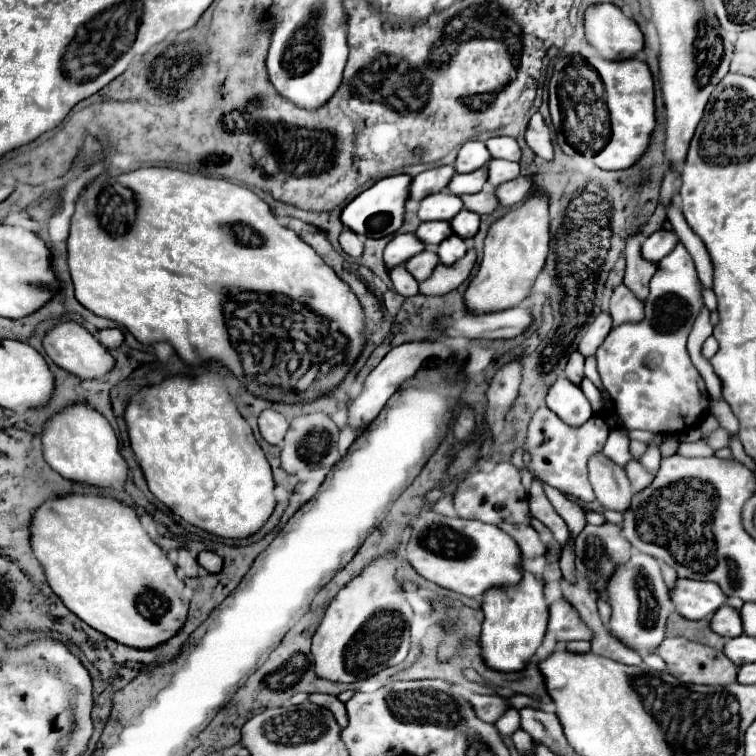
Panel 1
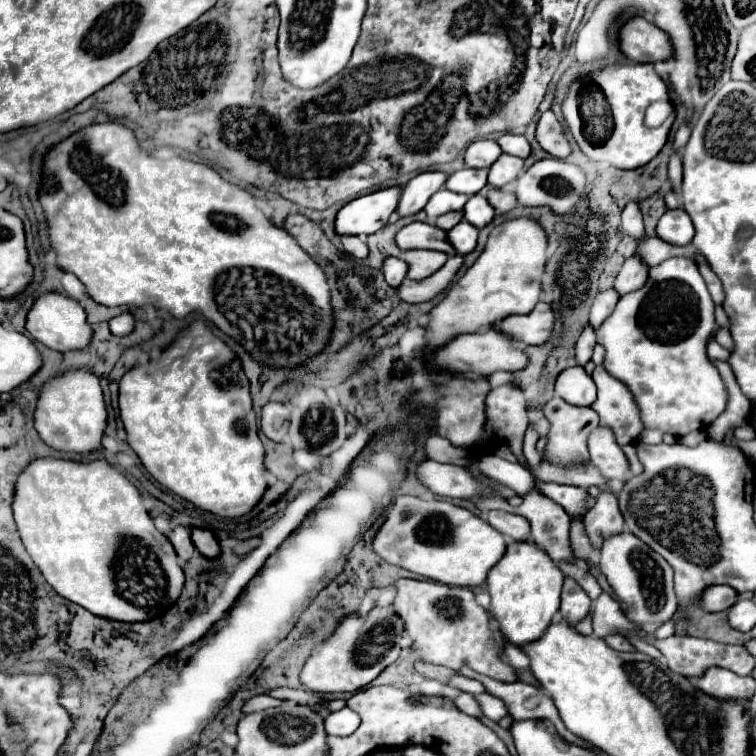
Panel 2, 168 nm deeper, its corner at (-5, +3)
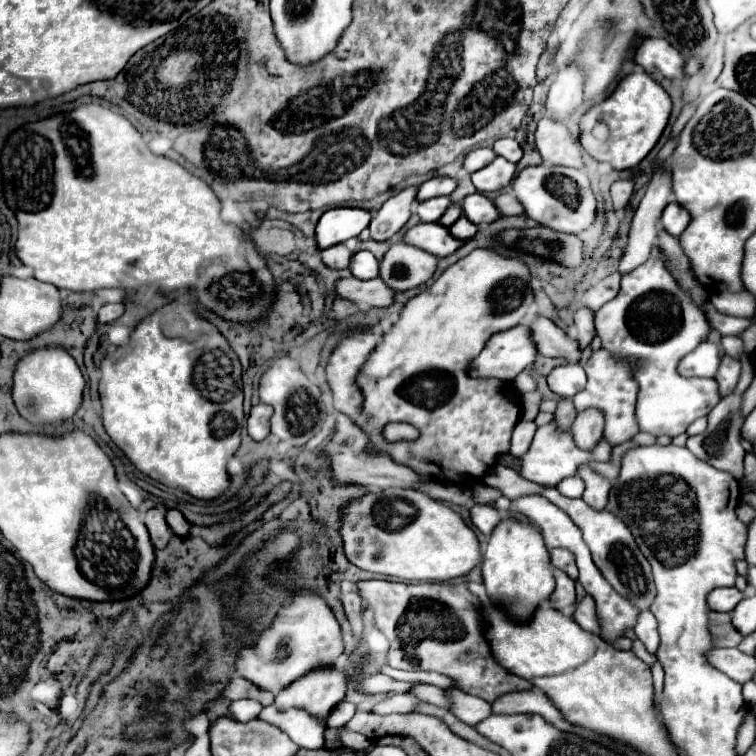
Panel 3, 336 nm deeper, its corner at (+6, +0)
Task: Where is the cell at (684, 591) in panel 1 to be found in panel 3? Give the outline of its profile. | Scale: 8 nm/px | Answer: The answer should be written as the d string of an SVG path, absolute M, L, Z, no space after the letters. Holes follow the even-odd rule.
M736 587L714 589L708 595L708 605L710 605L712 611L726 611L726 613L730 613L742 599L744 599L744 593L738 591Z

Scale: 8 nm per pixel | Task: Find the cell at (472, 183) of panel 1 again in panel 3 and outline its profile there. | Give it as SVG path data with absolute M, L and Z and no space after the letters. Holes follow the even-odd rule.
M432 177L418 187L416 203L422 203L422 201L432 199L432 197L440 197L440 195L450 195L454 189L456 189L454 179L450 179L450 177Z

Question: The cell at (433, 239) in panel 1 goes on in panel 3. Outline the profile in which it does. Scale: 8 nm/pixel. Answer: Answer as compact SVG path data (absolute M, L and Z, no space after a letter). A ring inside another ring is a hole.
M452 203L452 205L446 209L446 213L442 215L440 223L446 225L446 227L450 227L450 225L460 217L460 215L462 215L462 207L460 207L460 203Z

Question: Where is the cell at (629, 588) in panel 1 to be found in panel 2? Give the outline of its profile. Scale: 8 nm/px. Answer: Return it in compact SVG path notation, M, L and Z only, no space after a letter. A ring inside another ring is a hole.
M625 532L607 538L603 542L599 568L613 592L617 594L617 598L625 602L625 616L633 624L663 624L675 614L677 596L673 590L673 568L655 550L651 550L633 534Z

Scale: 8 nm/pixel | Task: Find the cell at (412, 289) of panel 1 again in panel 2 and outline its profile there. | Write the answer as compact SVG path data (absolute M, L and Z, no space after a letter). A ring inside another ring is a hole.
M387 258L383 266L383 274L385 274L385 280L395 288L407 278L407 262L399 258Z

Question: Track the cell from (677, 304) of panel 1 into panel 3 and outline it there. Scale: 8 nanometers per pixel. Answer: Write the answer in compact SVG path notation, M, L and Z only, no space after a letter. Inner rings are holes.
M648 259L636 271L622 277L620 293L596 311L596 335L602 339L606 351L618 357L636 355L642 359L636 371L640 387L636 417L642 431L656 437L676 437L686 433L692 421L708 415L720 401L716 379L686 379L676 371L678 361L706 339L708 323L702 311L676 285L662 259Z

